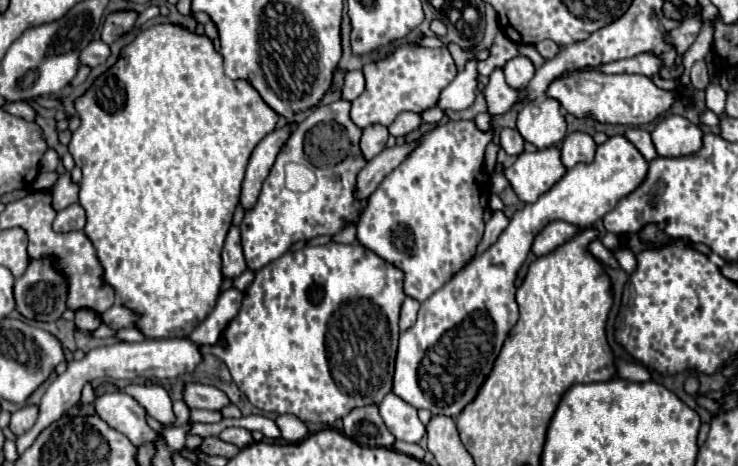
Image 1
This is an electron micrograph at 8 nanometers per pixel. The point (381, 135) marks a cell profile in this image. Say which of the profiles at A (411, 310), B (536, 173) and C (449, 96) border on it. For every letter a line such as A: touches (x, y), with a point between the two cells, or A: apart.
A: apart
B: apart
C: apart

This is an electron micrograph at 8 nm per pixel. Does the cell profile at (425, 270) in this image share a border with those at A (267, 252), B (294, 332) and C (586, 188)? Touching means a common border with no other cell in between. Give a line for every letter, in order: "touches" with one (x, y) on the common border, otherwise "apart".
A: touches (363, 211)
B: touches (386, 261)
C: touches (449, 280)

